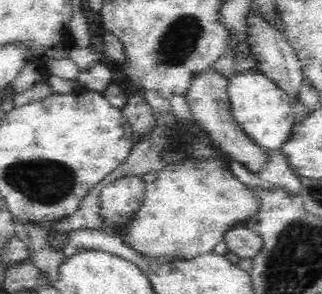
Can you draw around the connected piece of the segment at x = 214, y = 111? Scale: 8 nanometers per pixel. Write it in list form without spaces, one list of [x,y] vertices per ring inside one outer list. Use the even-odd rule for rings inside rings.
[[[209,68],[196,76],[185,97],[196,118],[196,124],[209,137],[209,140],[229,159],[241,162],[249,172],[260,177],[261,174],[265,174],[264,170],[268,169],[271,156],[266,148],[255,144],[237,124],[232,113],[228,90],[227,79],[215,69]]]

